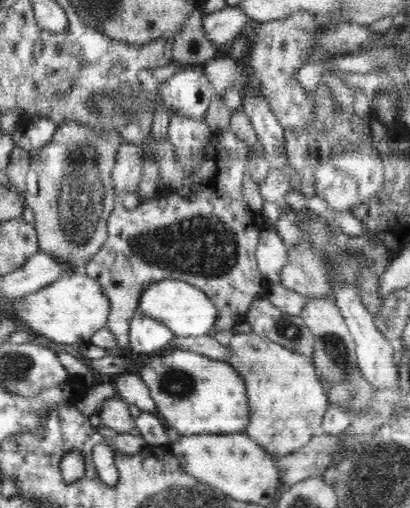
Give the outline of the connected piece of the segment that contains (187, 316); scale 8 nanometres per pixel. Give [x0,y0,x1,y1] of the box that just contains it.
[137,279,217,338]

